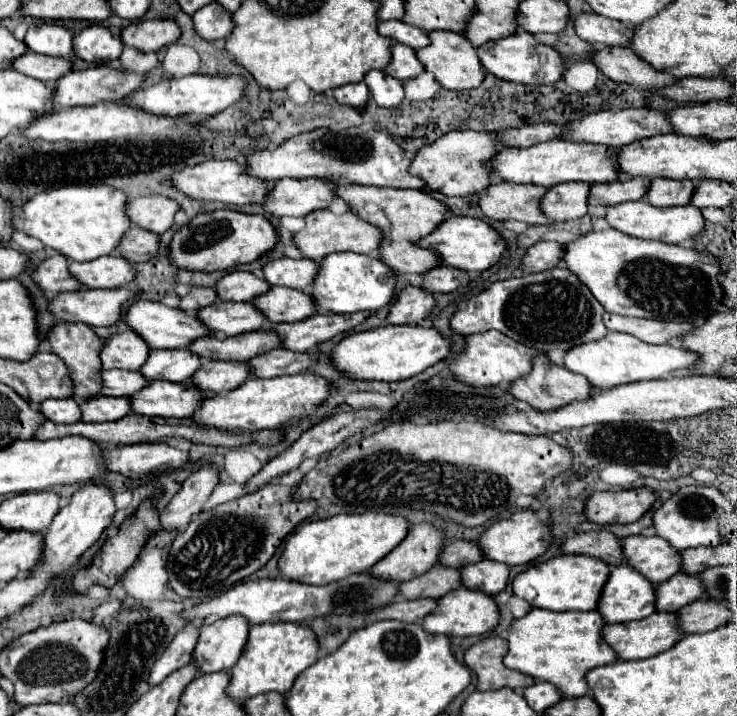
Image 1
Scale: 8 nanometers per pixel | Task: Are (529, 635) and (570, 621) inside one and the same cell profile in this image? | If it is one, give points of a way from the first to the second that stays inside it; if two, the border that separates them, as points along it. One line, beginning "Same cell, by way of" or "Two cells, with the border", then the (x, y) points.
Same cell, by way of (552, 632)

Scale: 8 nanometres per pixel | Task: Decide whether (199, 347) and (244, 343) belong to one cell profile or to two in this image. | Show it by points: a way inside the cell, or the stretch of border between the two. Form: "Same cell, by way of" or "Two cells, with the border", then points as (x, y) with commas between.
Same cell, by way of (222, 348)

